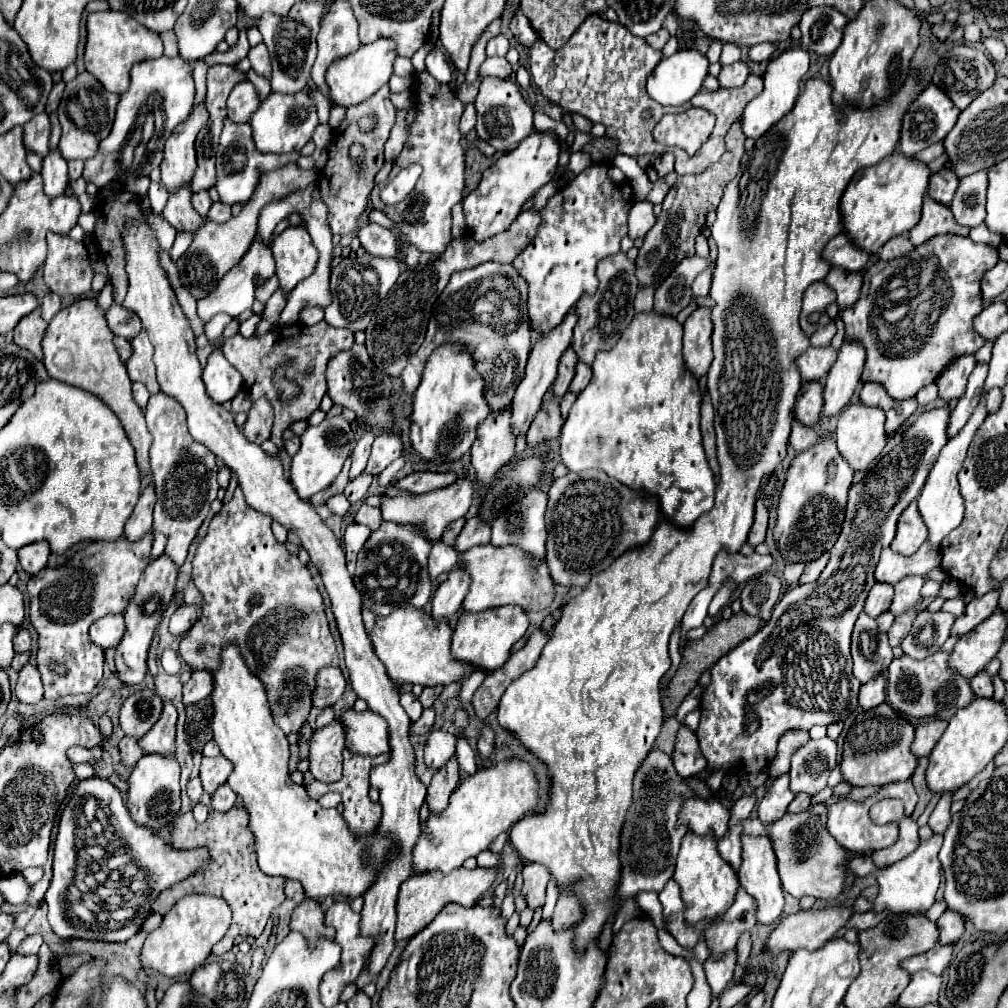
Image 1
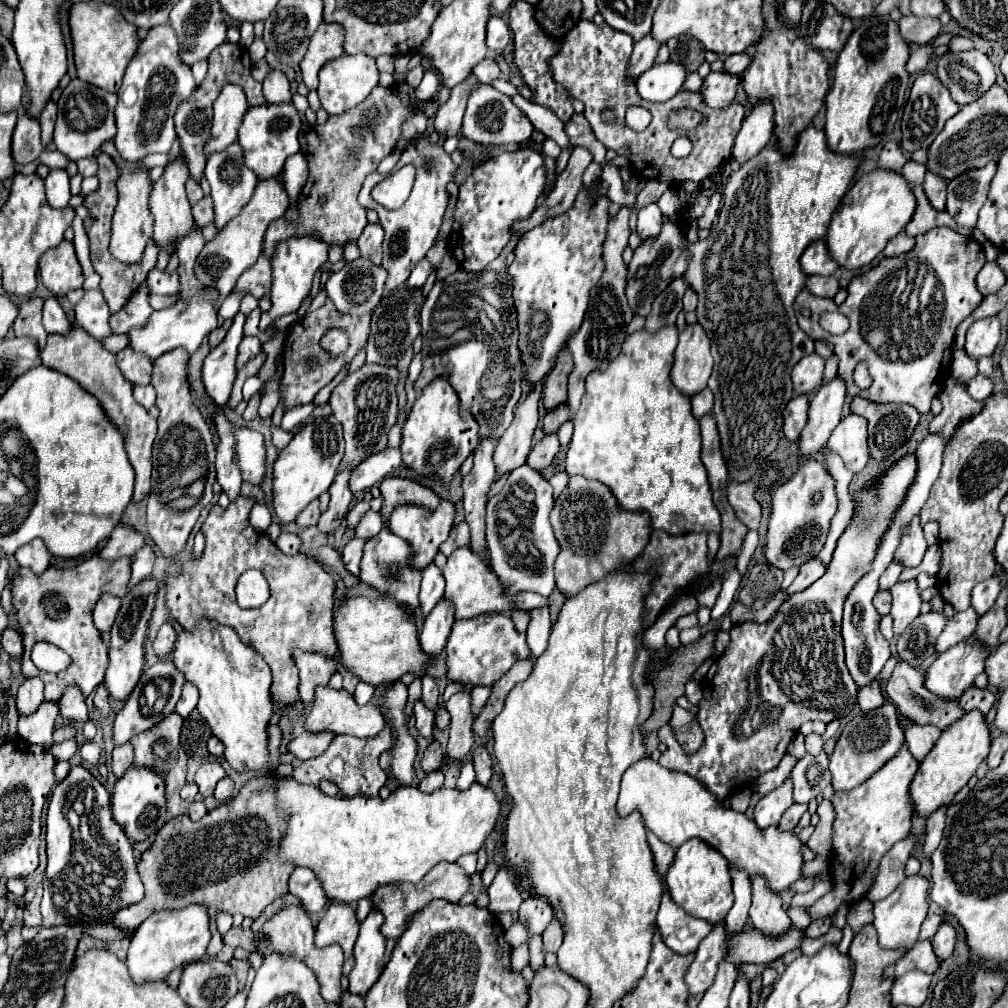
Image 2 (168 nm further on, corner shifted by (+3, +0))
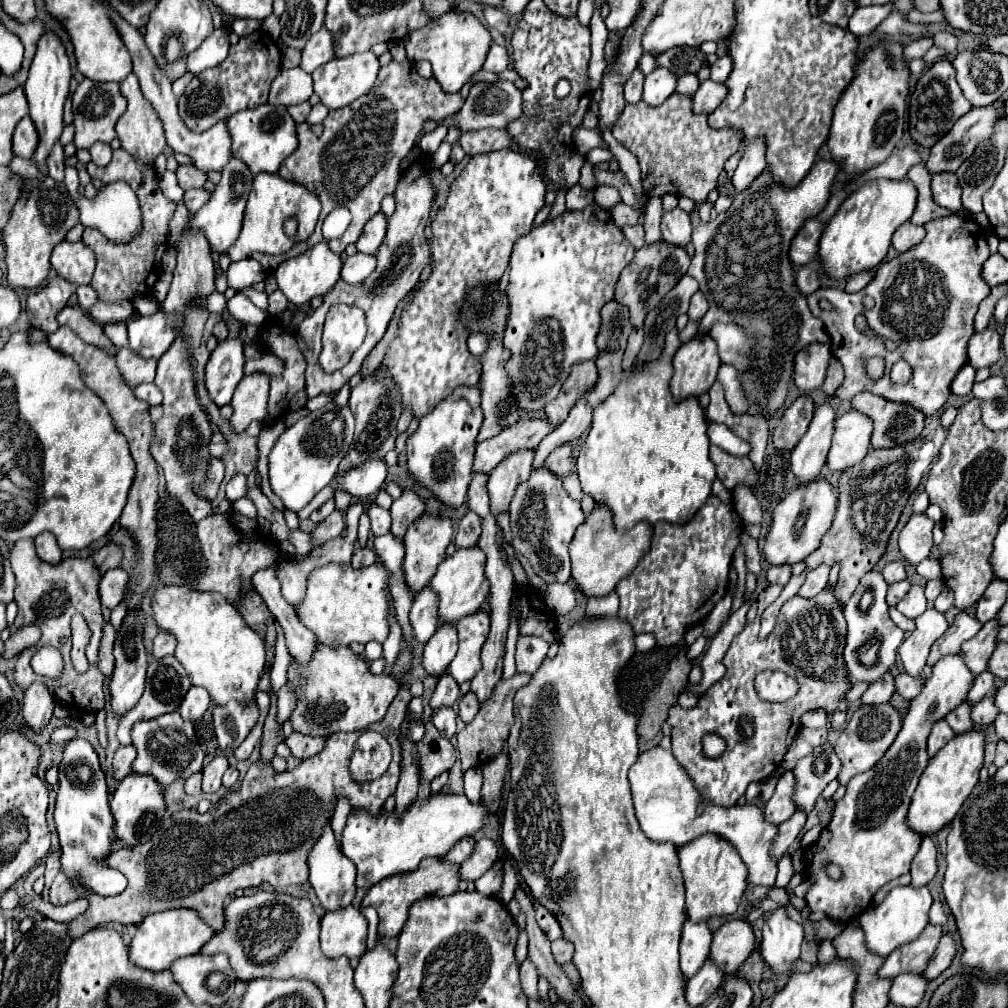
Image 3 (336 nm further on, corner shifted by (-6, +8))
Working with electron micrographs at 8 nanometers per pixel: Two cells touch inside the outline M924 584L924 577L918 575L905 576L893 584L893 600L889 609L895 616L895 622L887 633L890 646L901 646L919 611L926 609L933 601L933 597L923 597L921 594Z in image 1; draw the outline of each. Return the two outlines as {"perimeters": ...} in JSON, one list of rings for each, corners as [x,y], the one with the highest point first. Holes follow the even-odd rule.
{"perimeters":[[[[918,575],[905,576],[893,584],[893,600],[889,609],[895,617],[901,616],[903,612],[909,611],[913,607],[919,607],[920,610],[928,607],[933,601],[933,597],[923,597],[921,588],[924,584],[924,577]]],[[[913,607],[909,611],[903,612],[901,616],[895,617],[895,622],[887,633],[890,646],[901,646],[901,642],[903,642],[904,638],[909,634],[919,611],[919,607]]]]}

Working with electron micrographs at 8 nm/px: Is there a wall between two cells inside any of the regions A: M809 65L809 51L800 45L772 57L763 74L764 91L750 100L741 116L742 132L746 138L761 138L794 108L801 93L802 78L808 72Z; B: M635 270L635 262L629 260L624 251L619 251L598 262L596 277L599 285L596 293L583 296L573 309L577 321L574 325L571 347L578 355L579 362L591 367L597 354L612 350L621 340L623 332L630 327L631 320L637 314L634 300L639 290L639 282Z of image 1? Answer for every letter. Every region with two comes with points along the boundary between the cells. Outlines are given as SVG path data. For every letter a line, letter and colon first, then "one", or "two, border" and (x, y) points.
A: one
B: one

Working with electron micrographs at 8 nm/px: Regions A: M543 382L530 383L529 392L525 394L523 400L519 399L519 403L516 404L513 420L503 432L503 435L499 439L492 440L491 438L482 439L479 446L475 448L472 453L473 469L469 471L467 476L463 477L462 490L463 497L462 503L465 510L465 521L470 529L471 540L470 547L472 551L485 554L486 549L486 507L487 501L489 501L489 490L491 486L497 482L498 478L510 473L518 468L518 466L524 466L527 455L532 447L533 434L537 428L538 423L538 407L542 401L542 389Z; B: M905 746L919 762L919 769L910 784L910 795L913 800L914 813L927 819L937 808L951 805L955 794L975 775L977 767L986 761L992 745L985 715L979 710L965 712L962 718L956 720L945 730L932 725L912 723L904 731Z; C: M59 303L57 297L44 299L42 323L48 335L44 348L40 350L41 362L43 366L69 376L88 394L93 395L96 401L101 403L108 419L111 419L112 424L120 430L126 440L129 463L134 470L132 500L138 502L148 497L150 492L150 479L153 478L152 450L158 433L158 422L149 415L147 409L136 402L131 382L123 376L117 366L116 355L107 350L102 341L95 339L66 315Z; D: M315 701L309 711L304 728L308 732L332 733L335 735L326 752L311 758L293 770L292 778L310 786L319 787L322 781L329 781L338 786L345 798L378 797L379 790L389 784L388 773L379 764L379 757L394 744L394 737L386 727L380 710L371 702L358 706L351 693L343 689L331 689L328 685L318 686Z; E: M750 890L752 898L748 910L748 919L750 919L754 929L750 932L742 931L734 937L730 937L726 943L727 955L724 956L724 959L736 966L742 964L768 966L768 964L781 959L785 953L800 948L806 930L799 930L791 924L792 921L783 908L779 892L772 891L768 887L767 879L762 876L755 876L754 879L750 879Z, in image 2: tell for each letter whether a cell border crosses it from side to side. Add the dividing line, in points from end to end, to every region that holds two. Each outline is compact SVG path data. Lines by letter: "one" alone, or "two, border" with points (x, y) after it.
A: two, border (496, 440), (492, 459), (497, 476)
B: two, border (941, 731), (930, 750), (919, 763)
C: two, border (71, 319), (69, 321), (69, 329), (66, 332), (51, 332), (48, 334)
D: two, border (385, 726), (377, 735), (372, 737), (359, 738), (355, 735), (335, 735)
E: two, border (792, 925), (782, 934), (778, 935), (768, 935), (763, 931), (754, 929)

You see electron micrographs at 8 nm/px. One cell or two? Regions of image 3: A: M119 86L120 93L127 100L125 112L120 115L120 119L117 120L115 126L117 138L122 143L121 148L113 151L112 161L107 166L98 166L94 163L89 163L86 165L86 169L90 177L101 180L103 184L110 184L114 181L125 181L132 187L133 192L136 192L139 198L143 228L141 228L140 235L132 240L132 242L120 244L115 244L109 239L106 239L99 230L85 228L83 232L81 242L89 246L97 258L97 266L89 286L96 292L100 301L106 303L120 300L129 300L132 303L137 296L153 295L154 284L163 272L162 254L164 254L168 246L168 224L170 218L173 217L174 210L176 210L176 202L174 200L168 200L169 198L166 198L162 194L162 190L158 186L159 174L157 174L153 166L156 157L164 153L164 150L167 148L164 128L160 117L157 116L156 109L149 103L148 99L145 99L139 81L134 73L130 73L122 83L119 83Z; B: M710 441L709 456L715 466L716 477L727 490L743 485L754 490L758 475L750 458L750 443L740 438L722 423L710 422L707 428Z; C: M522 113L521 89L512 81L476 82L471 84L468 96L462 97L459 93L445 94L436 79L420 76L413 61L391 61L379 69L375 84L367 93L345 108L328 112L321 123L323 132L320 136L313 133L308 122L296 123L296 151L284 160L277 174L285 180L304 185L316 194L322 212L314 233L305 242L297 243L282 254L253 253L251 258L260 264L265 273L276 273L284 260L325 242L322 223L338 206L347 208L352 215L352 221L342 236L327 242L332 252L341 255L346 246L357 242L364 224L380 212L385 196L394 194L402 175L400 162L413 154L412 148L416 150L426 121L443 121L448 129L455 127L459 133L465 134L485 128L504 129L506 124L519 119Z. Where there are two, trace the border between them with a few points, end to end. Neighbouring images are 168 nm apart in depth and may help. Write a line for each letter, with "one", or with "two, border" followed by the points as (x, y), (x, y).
A: two, border (121, 148), (142, 165), (152, 165)
B: two, border (711, 445), (717, 445), (729, 453), (746, 457)
C: two, border (465, 97), (463, 104), (458, 110), (442, 120)

